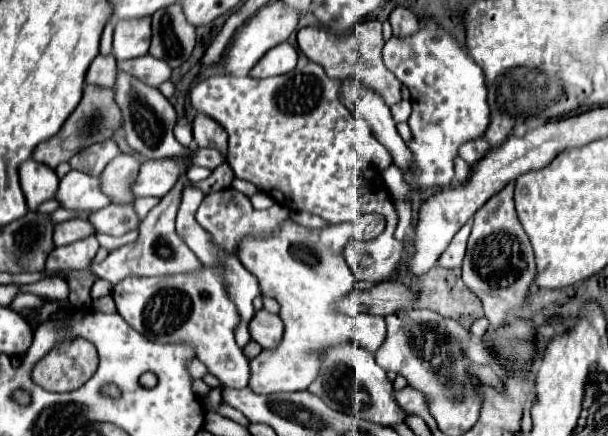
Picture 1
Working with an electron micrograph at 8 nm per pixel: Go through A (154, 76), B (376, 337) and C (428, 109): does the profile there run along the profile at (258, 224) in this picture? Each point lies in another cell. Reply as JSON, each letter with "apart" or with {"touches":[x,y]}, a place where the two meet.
{"A":"apart","B":{"touches":[260,236]},"C":"apart"}

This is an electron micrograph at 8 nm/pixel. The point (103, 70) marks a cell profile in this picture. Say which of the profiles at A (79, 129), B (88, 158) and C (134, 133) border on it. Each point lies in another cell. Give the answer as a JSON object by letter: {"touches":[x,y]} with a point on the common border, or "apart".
{"A":{"touches":[99,86]},"B":"apart","C":{"touches":[115,79]}}

